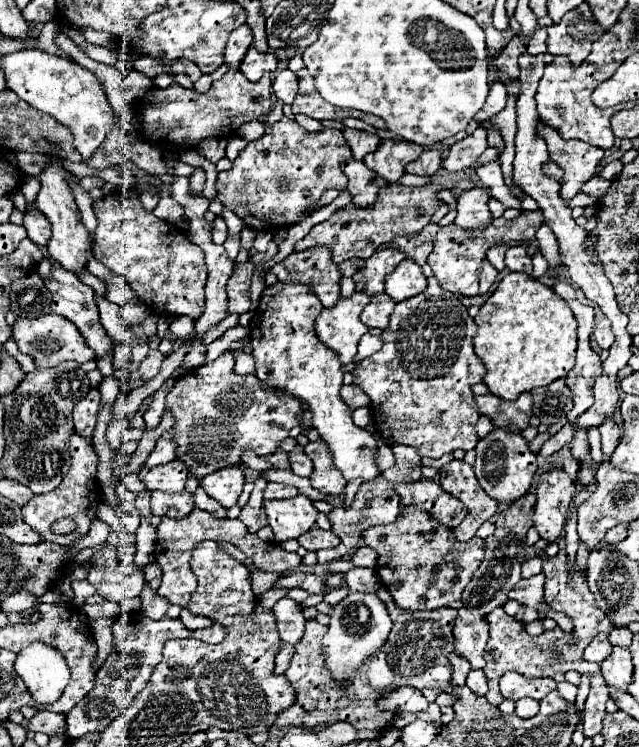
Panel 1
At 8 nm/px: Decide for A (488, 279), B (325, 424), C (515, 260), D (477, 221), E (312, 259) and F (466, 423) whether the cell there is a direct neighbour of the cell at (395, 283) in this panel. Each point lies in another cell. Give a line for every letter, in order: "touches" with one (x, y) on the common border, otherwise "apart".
A: apart
B: apart
C: apart
D: apart
E: apart
F: touches (414, 295)

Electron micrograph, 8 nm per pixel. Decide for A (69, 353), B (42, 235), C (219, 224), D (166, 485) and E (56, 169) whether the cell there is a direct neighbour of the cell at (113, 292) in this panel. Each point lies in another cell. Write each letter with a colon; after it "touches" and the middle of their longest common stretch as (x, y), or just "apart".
A: apart
B: apart
C: apart
D: apart
E: touches (87, 259)

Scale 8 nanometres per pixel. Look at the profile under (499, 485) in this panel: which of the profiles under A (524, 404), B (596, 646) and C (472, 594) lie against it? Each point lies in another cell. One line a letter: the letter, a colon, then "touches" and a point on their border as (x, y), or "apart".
A: touches (506, 430)
B: apart
C: touches (519, 498)

